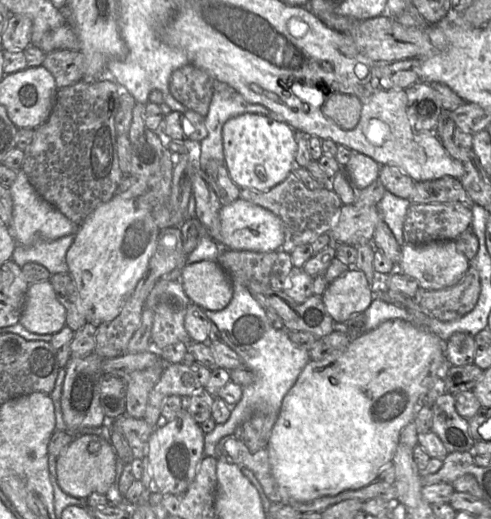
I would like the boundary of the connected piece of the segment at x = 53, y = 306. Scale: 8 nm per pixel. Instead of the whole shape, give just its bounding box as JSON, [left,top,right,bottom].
[19,280,66,335]

